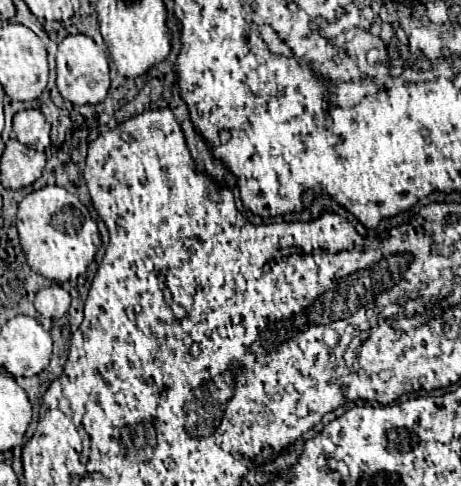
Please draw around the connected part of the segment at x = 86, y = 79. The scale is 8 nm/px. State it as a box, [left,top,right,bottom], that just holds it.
[57,35,109,105]

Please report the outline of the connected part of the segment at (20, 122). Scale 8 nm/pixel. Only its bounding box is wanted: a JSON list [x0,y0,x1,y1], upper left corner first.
[13,109,51,151]

